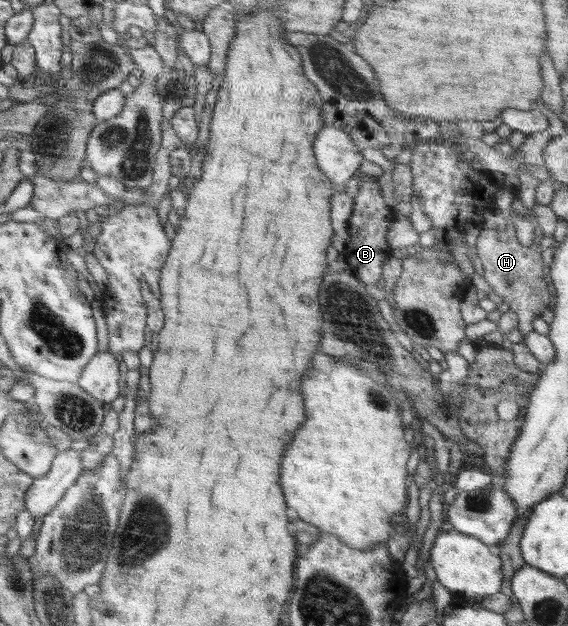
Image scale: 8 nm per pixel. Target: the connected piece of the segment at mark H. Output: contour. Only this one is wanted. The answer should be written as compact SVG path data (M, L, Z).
M507 224L503 232L481 228L476 240L477 255L480 257L484 270L483 276L494 292L503 298L503 302L510 306L509 310L517 314L517 328L522 337L533 331L534 317L540 317L552 300L544 280L544 261L542 261L542 251L539 247L542 231L536 227L535 232L536 238L527 247L520 244L512 224Z

